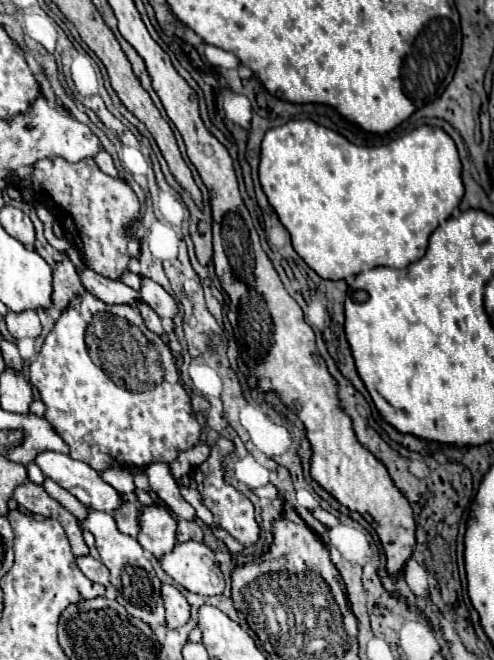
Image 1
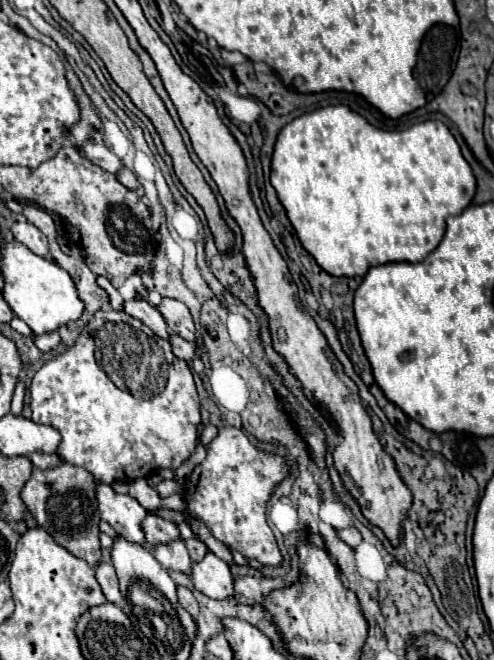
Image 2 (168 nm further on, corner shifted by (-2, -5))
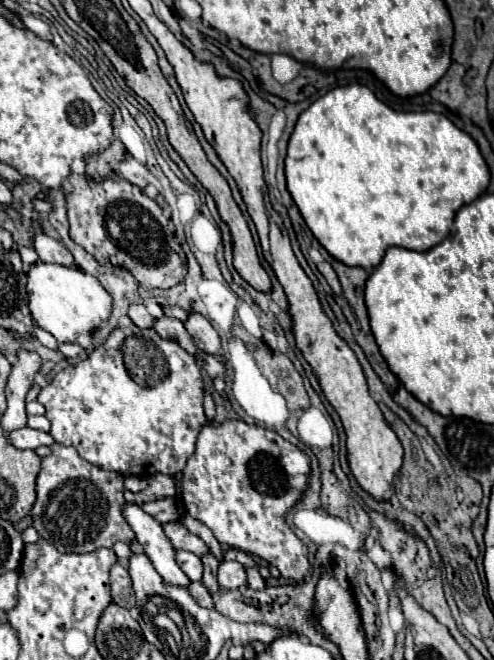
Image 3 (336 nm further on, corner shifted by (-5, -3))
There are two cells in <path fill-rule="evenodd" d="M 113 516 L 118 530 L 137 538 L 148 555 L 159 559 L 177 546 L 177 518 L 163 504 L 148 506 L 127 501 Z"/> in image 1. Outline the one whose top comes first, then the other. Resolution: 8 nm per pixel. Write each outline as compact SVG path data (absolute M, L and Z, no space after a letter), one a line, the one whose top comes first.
M124 502L113 516L118 530L132 538L137 538L141 529L141 503Z
M141 505L141 529L138 543L148 555L157 559L177 546L177 518L165 505Z

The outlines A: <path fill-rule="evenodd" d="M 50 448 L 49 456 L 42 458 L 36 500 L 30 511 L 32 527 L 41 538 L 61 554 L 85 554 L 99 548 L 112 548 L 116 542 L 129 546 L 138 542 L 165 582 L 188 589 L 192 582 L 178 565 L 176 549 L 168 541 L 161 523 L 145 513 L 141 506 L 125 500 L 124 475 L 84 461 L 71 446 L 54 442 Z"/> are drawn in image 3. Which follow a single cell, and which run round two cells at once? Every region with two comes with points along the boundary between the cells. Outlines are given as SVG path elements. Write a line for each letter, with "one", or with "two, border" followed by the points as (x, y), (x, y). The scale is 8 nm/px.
A: two, border (127, 504), (123, 507), (122, 513), (126, 523), (134, 533), (136, 541)

